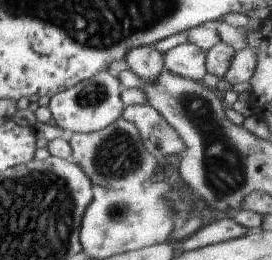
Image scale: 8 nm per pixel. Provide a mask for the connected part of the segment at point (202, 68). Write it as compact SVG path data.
M186 42L167 52L164 66L182 77L202 81L208 72L206 57L207 51L198 48L194 43Z

